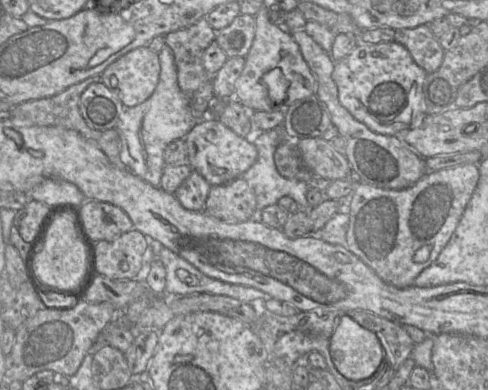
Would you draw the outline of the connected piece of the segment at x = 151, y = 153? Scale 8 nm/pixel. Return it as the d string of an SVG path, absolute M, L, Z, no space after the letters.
M164 45L158 56L160 75L154 92L147 100L136 106L124 106L115 128L121 140L120 158L127 169L155 187L160 187L166 165L164 160L166 147L177 139L185 139L190 130L200 121L191 114L189 95L185 94L178 85L172 49Z

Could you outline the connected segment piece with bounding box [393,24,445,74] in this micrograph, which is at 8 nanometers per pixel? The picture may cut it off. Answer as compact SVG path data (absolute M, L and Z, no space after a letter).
M429 24L395 30L393 40L403 45L427 74L435 72L443 61L445 50L433 35Z

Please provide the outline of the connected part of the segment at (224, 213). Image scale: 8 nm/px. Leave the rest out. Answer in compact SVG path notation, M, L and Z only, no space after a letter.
M243 177L212 186L204 212L225 222L249 220L256 209L256 195Z

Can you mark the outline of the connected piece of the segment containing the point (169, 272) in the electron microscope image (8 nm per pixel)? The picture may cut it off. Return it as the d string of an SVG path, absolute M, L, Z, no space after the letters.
M150 242L153 258L158 257L166 269L165 295L189 296L194 294L213 294L229 296L239 301L257 304L269 296L253 287L226 283L203 274L190 262L163 246Z

